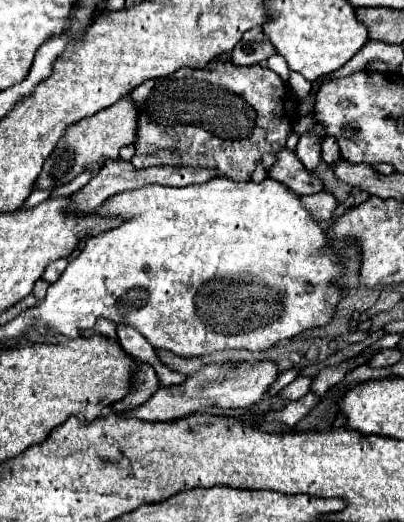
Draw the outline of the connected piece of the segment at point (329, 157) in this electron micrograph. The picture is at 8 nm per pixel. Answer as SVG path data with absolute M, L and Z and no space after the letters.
M323 137L323 143L321 143L321 155L323 155L323 161L325 163L335 163L341 153L339 153L339 147L337 147L337 139L335 137Z

